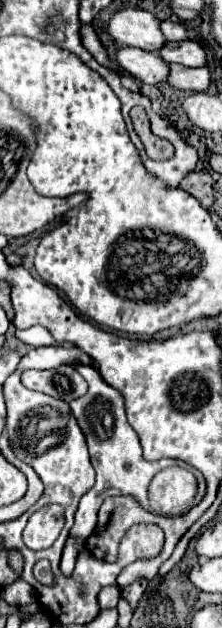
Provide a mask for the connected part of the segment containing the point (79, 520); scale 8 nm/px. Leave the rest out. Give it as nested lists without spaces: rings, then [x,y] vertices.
[[[74,365],[74,367],[82,375],[86,375],[86,381],[90,385],[88,393],[84,397],[74,399],[74,403],[70,403],[70,407],[72,407],[72,413],[74,413],[82,433],[86,437],[86,443],[88,443],[88,449],[90,449],[90,459],[92,459],[92,465],[96,469],[96,485],[88,493],[82,495],[78,511],[74,515],[74,527],[72,527],[70,535],[76,537],[76,539],[86,539],[94,531],[98,509],[102,505],[102,499],[106,499],[108,495],[134,495],[142,503],[142,507],[147,509],[148,487],[150,487],[154,475],[158,471],[168,469],[173,465],[185,467],[193,472],[199,485],[196,503],[200,502],[206,490],[206,482],[202,474],[197,469],[178,460],[164,458],[156,461],[156,463],[146,461],[142,457],[142,447],[140,447],[138,435],[126,421],[122,395],[116,389],[112,389],[110,385],[106,385],[106,381],[100,377],[100,373],[94,367],[90,367],[90,365]]]

